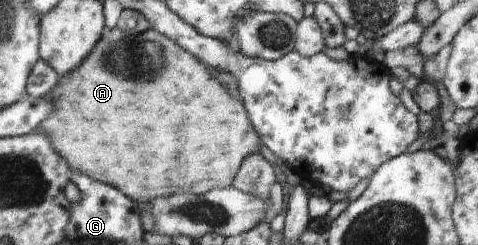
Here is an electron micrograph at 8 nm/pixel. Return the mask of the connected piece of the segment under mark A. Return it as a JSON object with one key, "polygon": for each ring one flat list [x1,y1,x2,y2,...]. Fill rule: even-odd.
{"polygon":[[105,27,104,36,100,38,91,54,85,57,85,60,77,68,71,69,67,74,63,75,65,80,63,82,59,81,50,93,47,93,45,97,41,97,50,99,54,107,49,116,41,122,40,127,37,127,35,131,42,132,49,137,56,151,68,163,71,172,75,171,82,175,89,175,94,180,113,186,113,188,120,190,125,196,137,202,150,202,153,204,158,197,169,197,171,192,175,194,177,192,192,191,200,195,208,193,211,189,229,188,232,186,245,158,251,153,259,152,260,135,256,133,256,129,252,126,244,102,241,99,231,98,215,76,210,76,202,63,199,63,184,47,180,47,177,42,173,42,172,38,167,38,158,30,147,29,145,32,133,36,133,34,127,34,127,32,123,32,117,27,112,29]]}

